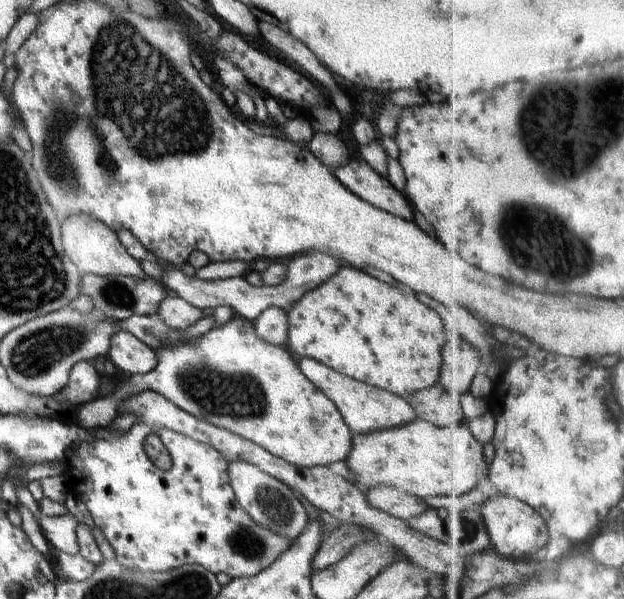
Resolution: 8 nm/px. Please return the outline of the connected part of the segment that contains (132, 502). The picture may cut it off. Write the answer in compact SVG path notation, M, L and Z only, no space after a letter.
M138 423L128 432L96 429L90 442L82 442L76 448L65 471L68 493L86 506L95 526L112 546L118 564L138 572L168 572L184 565L198 565L212 574L222 572L235 579L262 572L263 568L274 564L278 556L290 550L294 540L286 540L286 536L260 528L260 524L242 510L229 485L228 462L218 450L173 430L158 428L156 435L172 460L169 470L161 470L144 452L144 440L152 433L150 426Z

